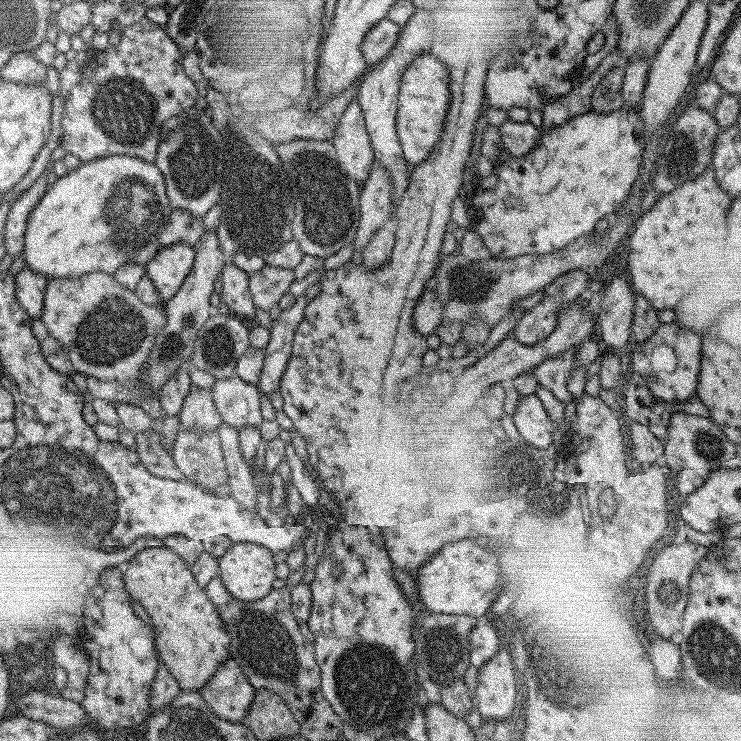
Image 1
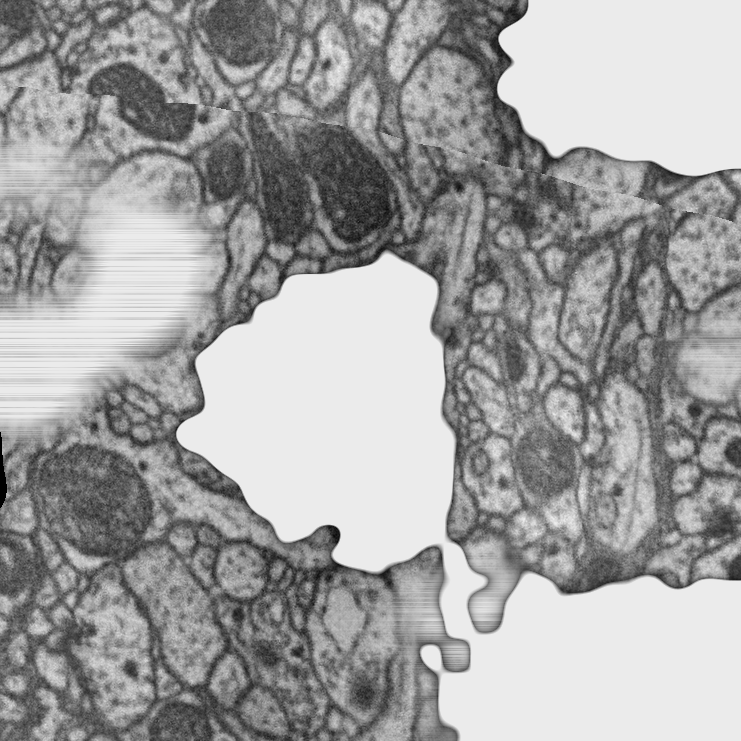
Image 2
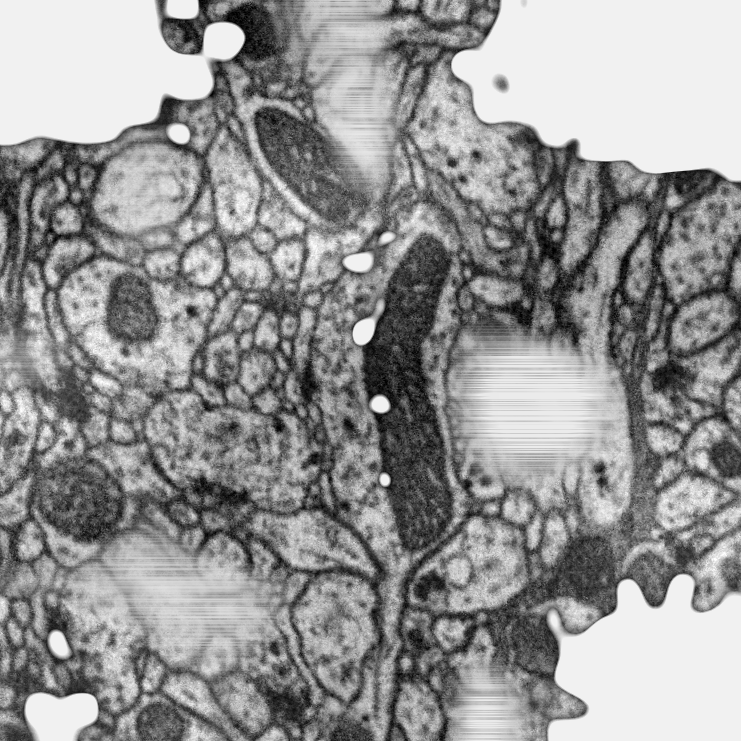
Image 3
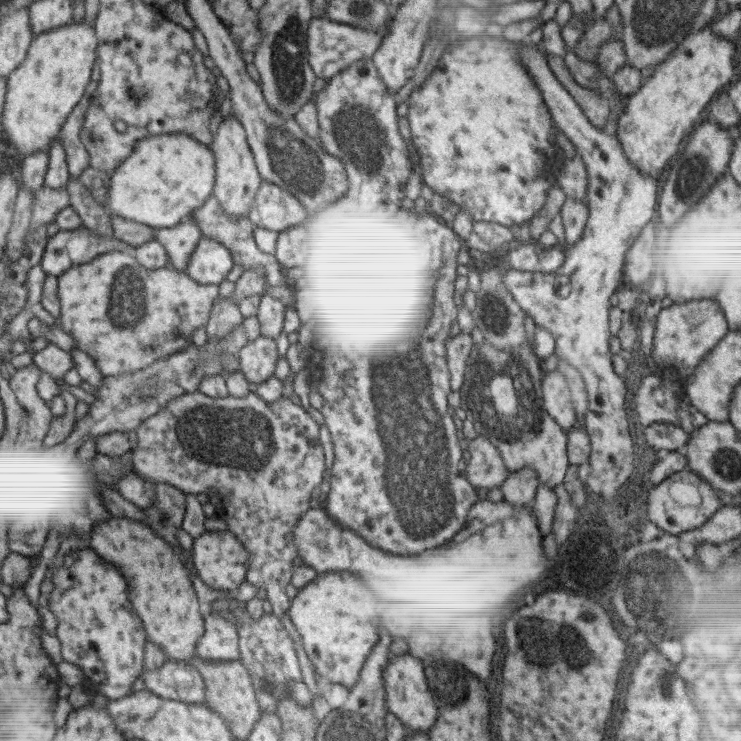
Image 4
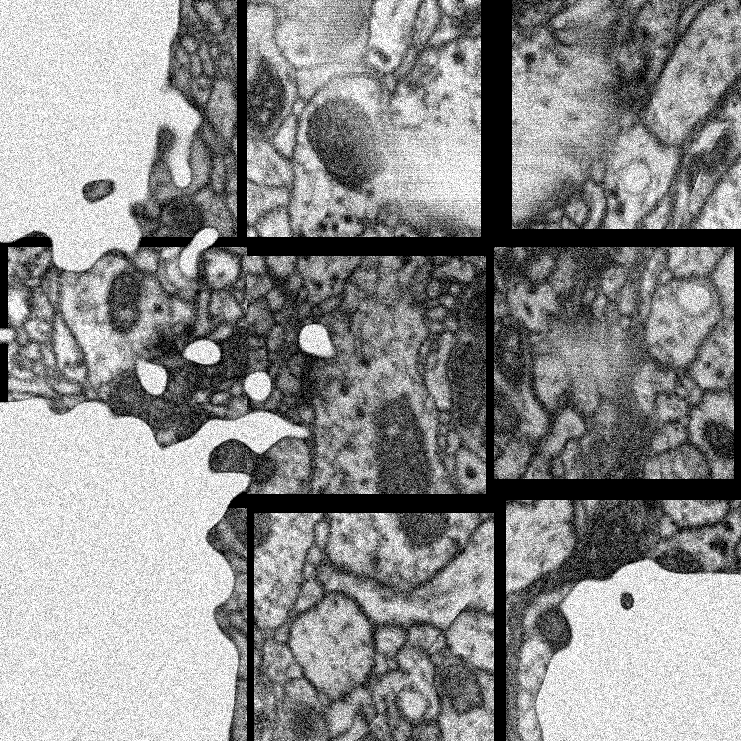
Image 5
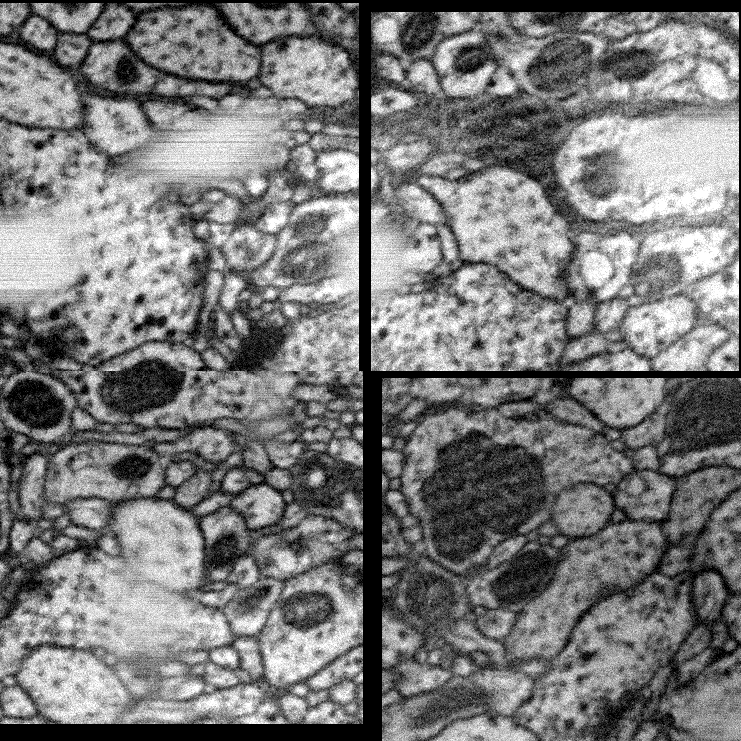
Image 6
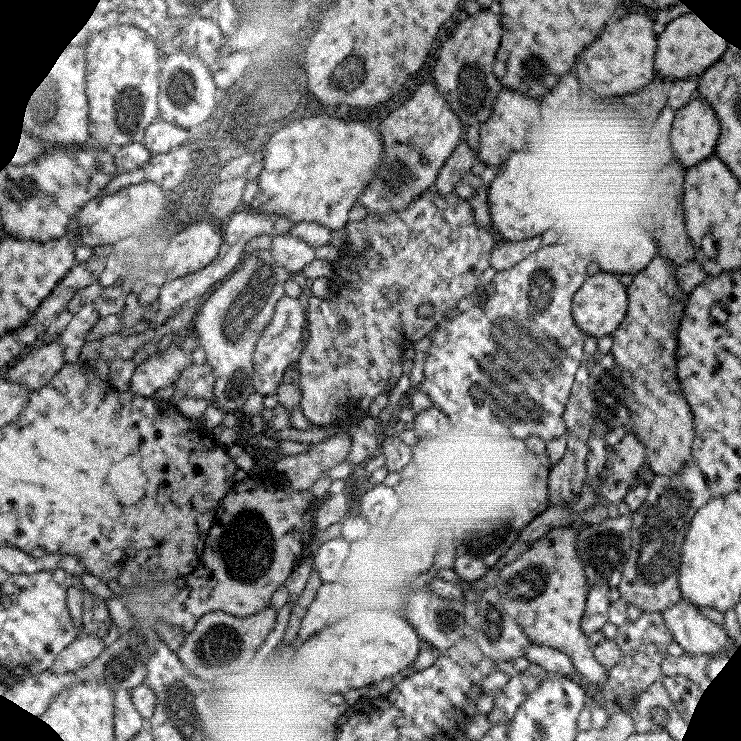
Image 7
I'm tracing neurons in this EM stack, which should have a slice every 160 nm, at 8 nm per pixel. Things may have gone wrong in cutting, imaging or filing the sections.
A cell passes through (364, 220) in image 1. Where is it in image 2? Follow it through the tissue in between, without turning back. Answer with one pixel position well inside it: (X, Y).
(423, 179)

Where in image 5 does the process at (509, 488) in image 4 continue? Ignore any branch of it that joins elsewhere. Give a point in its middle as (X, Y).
(512, 462)

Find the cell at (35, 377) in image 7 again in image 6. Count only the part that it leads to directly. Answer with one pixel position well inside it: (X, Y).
(165, 117)

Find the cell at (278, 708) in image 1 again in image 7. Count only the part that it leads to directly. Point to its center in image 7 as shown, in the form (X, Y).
(662, 216)

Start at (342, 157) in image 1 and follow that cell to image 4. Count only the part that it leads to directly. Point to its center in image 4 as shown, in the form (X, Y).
(395, 60)

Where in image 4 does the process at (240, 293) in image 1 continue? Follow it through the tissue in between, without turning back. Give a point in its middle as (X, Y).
(236, 234)

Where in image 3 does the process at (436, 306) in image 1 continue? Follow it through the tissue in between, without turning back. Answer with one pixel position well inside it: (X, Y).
(498, 292)

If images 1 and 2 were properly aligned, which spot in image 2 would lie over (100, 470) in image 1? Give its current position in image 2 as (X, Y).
(133, 471)

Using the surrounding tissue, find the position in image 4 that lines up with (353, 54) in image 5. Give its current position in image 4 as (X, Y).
(374, 54)

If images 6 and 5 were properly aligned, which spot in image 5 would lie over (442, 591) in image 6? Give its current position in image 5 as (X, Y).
(152, 413)

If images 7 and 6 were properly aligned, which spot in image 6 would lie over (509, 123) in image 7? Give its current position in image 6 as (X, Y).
(648, 332)

